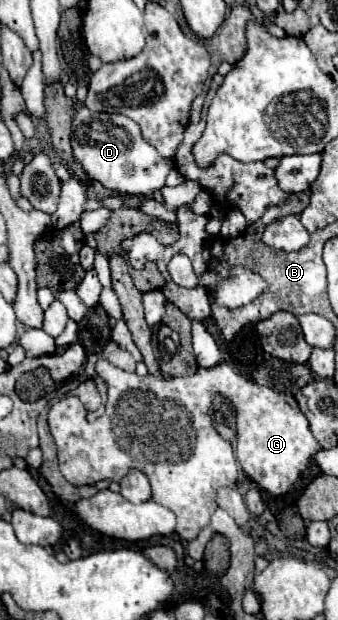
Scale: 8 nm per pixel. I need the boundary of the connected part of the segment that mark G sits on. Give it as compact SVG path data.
M105 360L97 362L97 372L109 384L109 400L105 414L95 422L87 422L87 411L75 396L65 396L57 400L49 410L49 428L59 450L59 468L61 474L75 486L97 484L99 480L119 482L131 468L147 474L153 500L167 506L177 516L177 528L181 540L191 542L197 538L199 530L205 528L219 508L215 502L217 490L223 486L233 486L237 482L237 462L233 456L231 442L221 438L214 427L211 413L213 394L229 396L237 408L237 460L246 476L255 480L271 496L287 494L297 482L299 474L307 468L313 452L319 452L321 446L309 430L309 422L299 410L291 394L275 392L269 386L261 386L253 380L241 376L230 364L217 364L215 368L201 368L193 376L185 378L161 378L161 376L139 376L135 372L125 372L111 366Z

